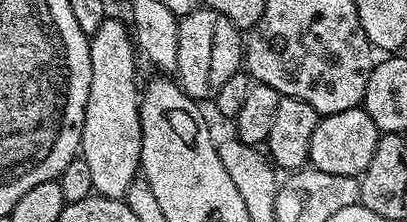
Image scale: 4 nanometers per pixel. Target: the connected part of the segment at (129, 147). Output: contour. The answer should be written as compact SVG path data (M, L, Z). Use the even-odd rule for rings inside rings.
M107 17L103 21L103 25L99 25L99 29L97 29L93 35L89 36L89 56L91 57L91 89L89 90L87 109L83 117L83 133L81 134L79 158L83 161L87 161L91 172L91 185L96 194L107 197L108 199L124 200L128 190L131 189L133 181L138 178L141 169L141 101L139 98L139 83L137 87L137 59L139 60L139 51L134 44L134 38L130 28L126 26L126 24L124 27L119 20L113 19L113 17Z

